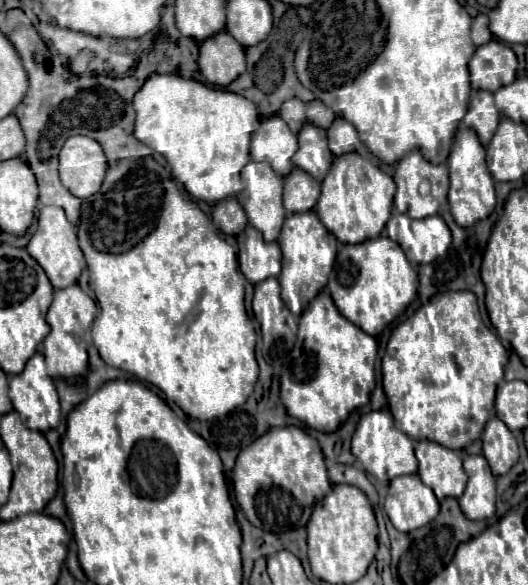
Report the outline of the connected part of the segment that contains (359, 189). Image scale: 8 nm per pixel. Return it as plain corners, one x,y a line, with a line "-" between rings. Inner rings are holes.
352,152
334,158
332,168
322,182
322,194
318,198
318,204
313,210
340,242
356,244
368,238
378,238
382,234
392,214
394,194
396,194
394,180
370,160

